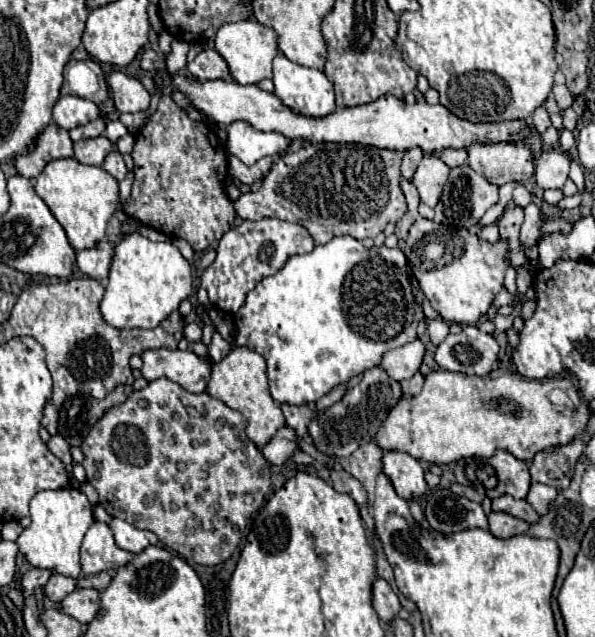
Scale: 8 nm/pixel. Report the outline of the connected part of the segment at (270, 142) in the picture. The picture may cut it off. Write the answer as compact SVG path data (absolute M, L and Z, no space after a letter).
M235 121L227 127L227 131L229 131L229 141L227 141L229 153L239 157L245 165L253 165L267 155L271 157L279 155L291 143L291 139L283 137L281 133L257 131L247 121Z

